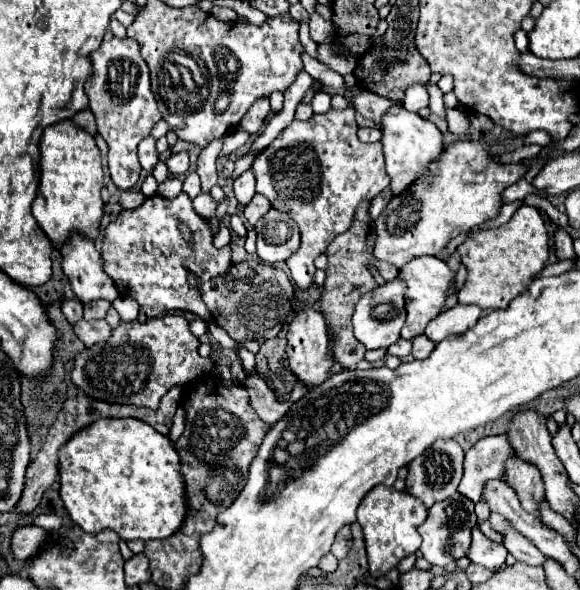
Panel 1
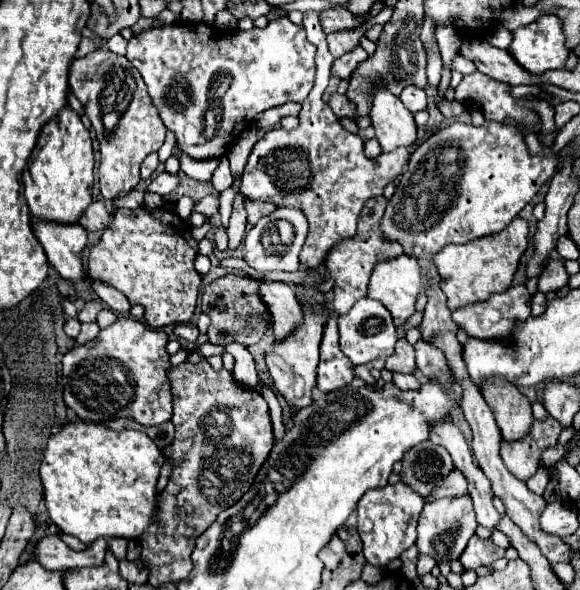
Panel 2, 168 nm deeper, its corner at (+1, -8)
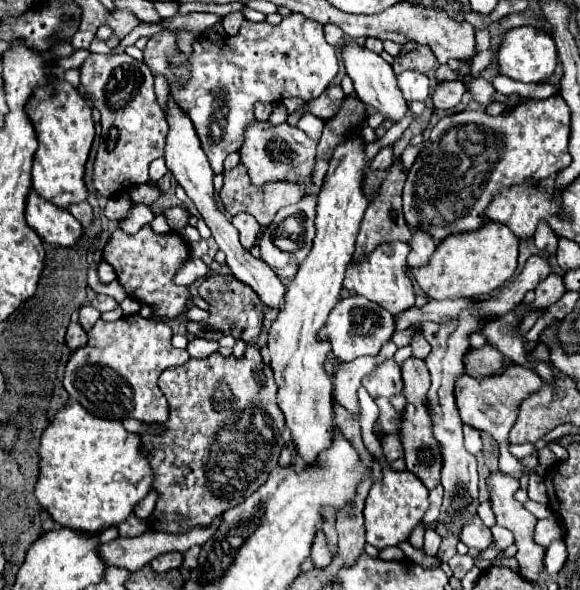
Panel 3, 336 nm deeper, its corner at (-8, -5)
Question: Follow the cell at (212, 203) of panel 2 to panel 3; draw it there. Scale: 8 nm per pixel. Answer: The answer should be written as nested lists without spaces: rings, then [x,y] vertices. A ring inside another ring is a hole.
[[[171,207],[171,209],[165,209],[163,215],[167,217],[167,223],[171,225],[173,231],[181,231],[183,227],[187,227],[187,219],[189,219],[189,211],[185,211],[183,207]]]

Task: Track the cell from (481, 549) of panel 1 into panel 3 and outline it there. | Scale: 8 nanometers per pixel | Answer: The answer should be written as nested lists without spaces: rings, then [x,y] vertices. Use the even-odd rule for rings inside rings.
[[[473,517],[471,521],[467,521],[467,525],[463,525],[459,537],[467,547],[473,547],[479,551],[485,551],[493,541],[491,531],[483,525],[483,521],[479,517]]]

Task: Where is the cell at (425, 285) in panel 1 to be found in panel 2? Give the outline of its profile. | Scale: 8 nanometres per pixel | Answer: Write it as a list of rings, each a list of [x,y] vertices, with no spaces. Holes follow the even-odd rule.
[[[402,254],[390,262],[380,262],[370,278],[368,296],[374,300],[380,300],[392,314],[394,324],[402,326],[414,312],[416,312],[416,300],[418,294],[424,290],[424,270],[418,266],[416,258],[410,254]]]

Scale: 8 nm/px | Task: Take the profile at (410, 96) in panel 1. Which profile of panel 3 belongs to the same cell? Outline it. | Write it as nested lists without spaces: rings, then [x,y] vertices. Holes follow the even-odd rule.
[[[415,71],[399,73],[397,83],[403,97],[407,97],[407,101],[427,101],[431,95],[429,77],[423,73],[415,73]]]

